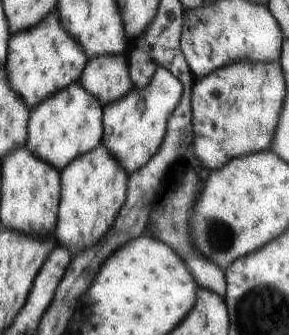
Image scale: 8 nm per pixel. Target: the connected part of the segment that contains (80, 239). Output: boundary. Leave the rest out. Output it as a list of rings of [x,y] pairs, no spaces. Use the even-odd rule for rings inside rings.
[[[102,143],[92,152],[72,160],[61,172],[61,197],[56,228],[53,230],[57,244],[65,246],[73,254],[100,244],[126,202],[128,177],[120,162]]]

